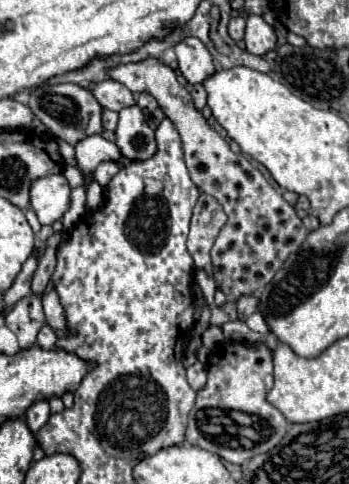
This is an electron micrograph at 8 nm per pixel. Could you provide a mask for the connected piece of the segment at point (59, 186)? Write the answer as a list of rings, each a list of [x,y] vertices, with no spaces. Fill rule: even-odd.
[[[51,174],[47,178],[37,178],[31,184],[29,200],[41,224],[53,224],[63,218],[69,208],[71,188],[63,174]]]

